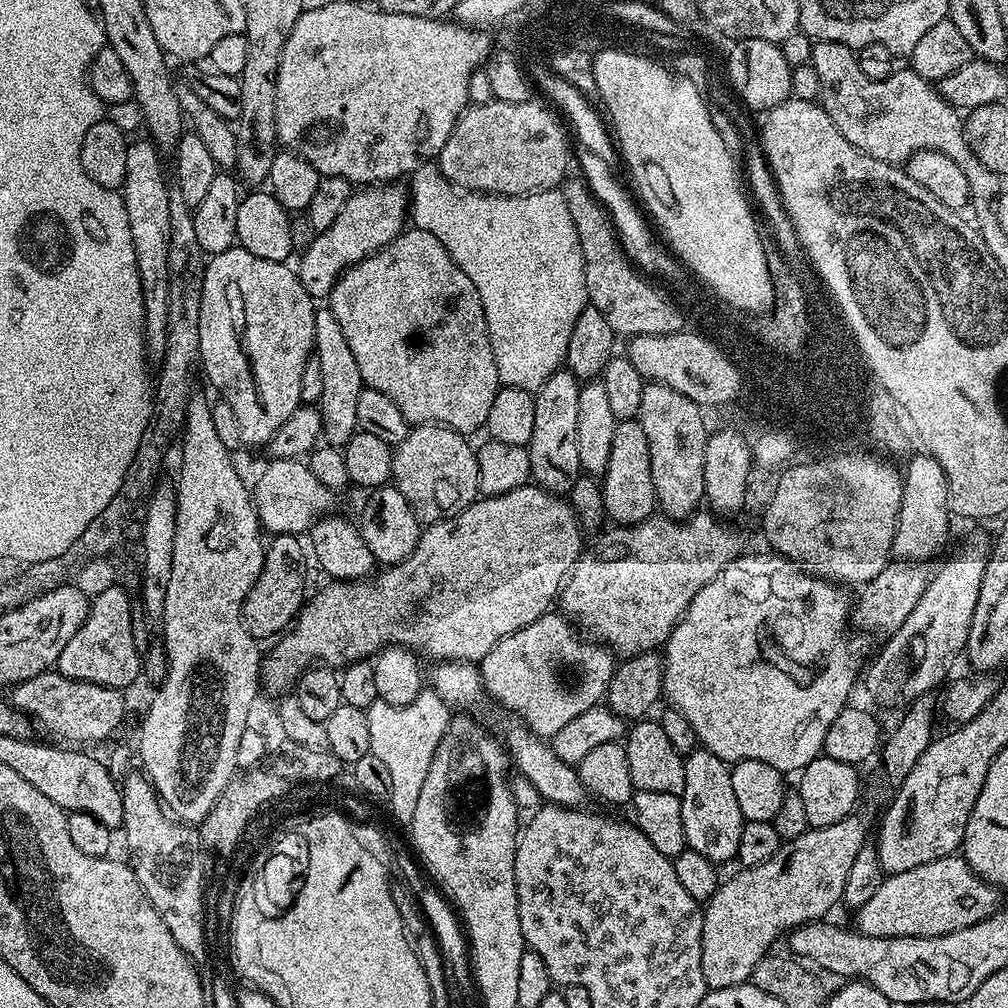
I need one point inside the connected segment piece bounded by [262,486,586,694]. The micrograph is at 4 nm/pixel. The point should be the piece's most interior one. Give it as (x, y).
(489, 571)

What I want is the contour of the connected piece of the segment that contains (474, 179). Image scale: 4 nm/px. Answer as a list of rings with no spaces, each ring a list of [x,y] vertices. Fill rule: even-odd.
[[[495,99],[489,104],[472,104],[465,108],[450,138],[446,138],[446,146],[442,146],[440,151],[440,173],[457,188],[491,192],[493,196],[525,196],[559,189],[569,175],[568,136],[563,126],[556,121],[557,113],[547,103],[536,103],[535,99],[517,104]]]

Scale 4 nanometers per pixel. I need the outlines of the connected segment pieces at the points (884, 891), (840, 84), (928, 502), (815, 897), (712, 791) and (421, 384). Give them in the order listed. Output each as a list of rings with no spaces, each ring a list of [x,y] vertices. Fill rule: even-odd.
[[[963,855],[943,856],[902,874],[885,875],[870,902],[855,909],[855,927],[863,936],[874,938],[941,936],[974,926],[974,922],[989,920],[1002,907],[1000,896],[1001,889],[983,880]]]
[[[817,40],[812,45],[810,62],[814,70],[818,70],[818,78],[822,81],[820,100],[824,113],[834,122],[834,126],[838,126],[846,142],[870,154],[870,158],[897,166],[903,165],[923,148],[941,152],[962,166],[972,192],[980,192],[984,200],[988,200],[988,196],[999,197],[1002,177],[978,162],[964,137],[961,113],[951,108],[929,81],[923,80],[908,66],[885,80],[875,80],[864,73],[856,56],[853,49],[838,42]]]
[[[927,454],[913,455],[902,472],[904,493],[892,543],[892,554],[900,562],[928,562],[944,548],[948,540],[948,479],[934,457]]]
[[[852,813],[834,826],[808,829],[798,838],[783,843],[766,862],[756,867],[743,867],[730,880],[721,883],[702,910],[702,968],[709,989],[726,989],[747,983],[754,966],[771,951],[770,946],[778,936],[783,937],[795,928],[827,917],[824,915],[841,903],[850,869],[867,843],[868,822],[861,814]]]
[[[700,746],[684,756],[684,773],[686,786],[679,797],[682,802],[682,830],[686,830],[687,847],[710,858],[717,866],[724,866],[727,860],[735,861],[746,821],[734,798],[734,785],[730,783],[731,767],[722,758]]]
[[[423,226],[411,228],[395,236],[373,256],[347,268],[326,298],[327,307],[342,326],[342,335],[358,361],[365,385],[394,398],[394,406],[402,410],[409,425],[445,424],[461,434],[479,428],[481,431],[490,418],[490,405],[502,387],[482,298],[478,298],[474,282],[462,274],[446,246],[432,232]]]

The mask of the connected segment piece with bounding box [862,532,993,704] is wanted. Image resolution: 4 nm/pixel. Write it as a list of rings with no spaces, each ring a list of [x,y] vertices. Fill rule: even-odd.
[[[972,532],[956,554],[937,572],[931,573],[922,598],[918,598],[918,606],[910,610],[910,618],[898,626],[893,636],[887,637],[876,661],[865,676],[863,673],[862,684],[868,687],[869,694],[878,703],[914,701],[927,691],[939,689],[953,675],[951,672],[956,659],[959,656],[961,659],[968,647],[974,606],[978,606],[978,590],[982,590],[992,546],[993,541],[986,533]]]

